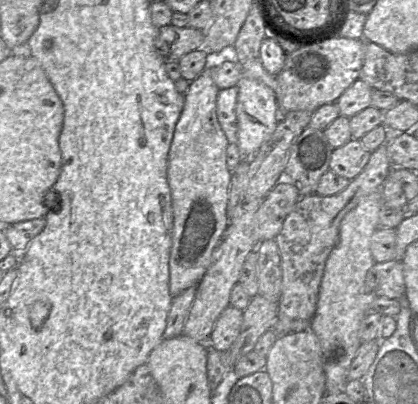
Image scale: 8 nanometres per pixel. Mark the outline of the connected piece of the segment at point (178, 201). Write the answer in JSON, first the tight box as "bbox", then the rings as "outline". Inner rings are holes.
{"bbox":[167,66,232,298],"outline":[[[208,66],[189,84],[168,154],[167,180],[173,210],[169,291],[173,298],[198,285],[228,227],[227,205],[232,172],[226,164],[229,142],[217,118],[218,93],[219,88]]]}

